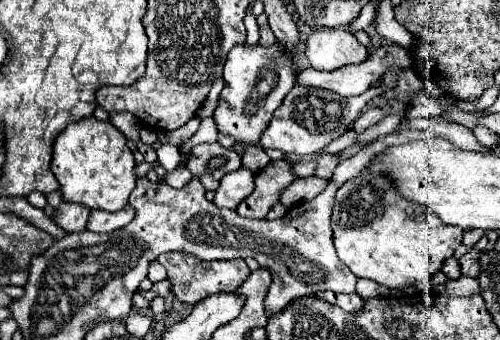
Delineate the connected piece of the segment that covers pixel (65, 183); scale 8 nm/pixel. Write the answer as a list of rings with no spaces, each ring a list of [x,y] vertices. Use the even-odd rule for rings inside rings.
[[[97,118],[71,122],[53,144],[51,170],[61,184],[63,202],[83,204],[89,210],[121,210],[135,188],[133,168],[135,160],[125,144],[125,136],[111,122],[99,122]]]

